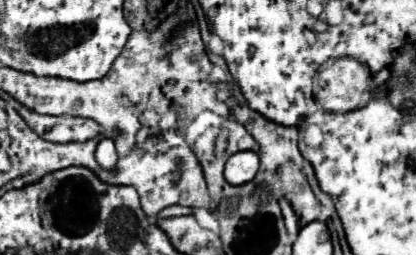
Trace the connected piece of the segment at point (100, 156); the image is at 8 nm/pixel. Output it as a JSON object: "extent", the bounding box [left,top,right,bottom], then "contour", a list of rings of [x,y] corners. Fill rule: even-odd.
{"extent":[95,138,117,170],"contour":[[[103,138],[101,142],[99,142],[101,146],[99,146],[99,150],[97,150],[97,154],[95,154],[95,158],[99,160],[99,162],[103,162],[101,166],[109,166],[109,170],[115,170],[115,162],[117,162],[117,152],[115,152],[115,144],[111,142],[111,138]],[[103,142],[107,142],[107,146],[103,148]]]}

